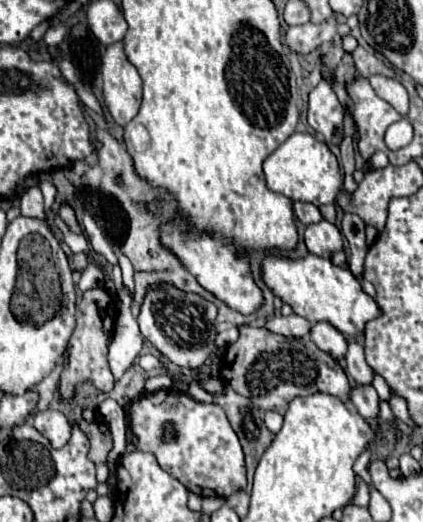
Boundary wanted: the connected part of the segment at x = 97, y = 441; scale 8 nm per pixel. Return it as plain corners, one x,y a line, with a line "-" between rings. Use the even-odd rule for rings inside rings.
81,420
79,426
81,426
81,430
85,432
85,436
91,442
89,460
93,464
103,464
107,460
107,454
109,454
111,446
113,446
109,428
103,422
85,422
85,420

